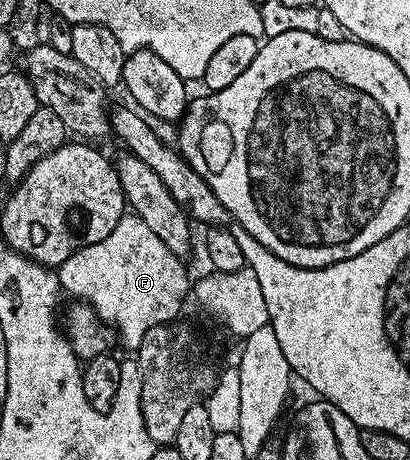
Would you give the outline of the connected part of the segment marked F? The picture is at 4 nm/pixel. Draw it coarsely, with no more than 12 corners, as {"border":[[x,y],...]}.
{"border":[[141,217],[58,267],[90,303],[137,349],[180,318],[184,260]]}

